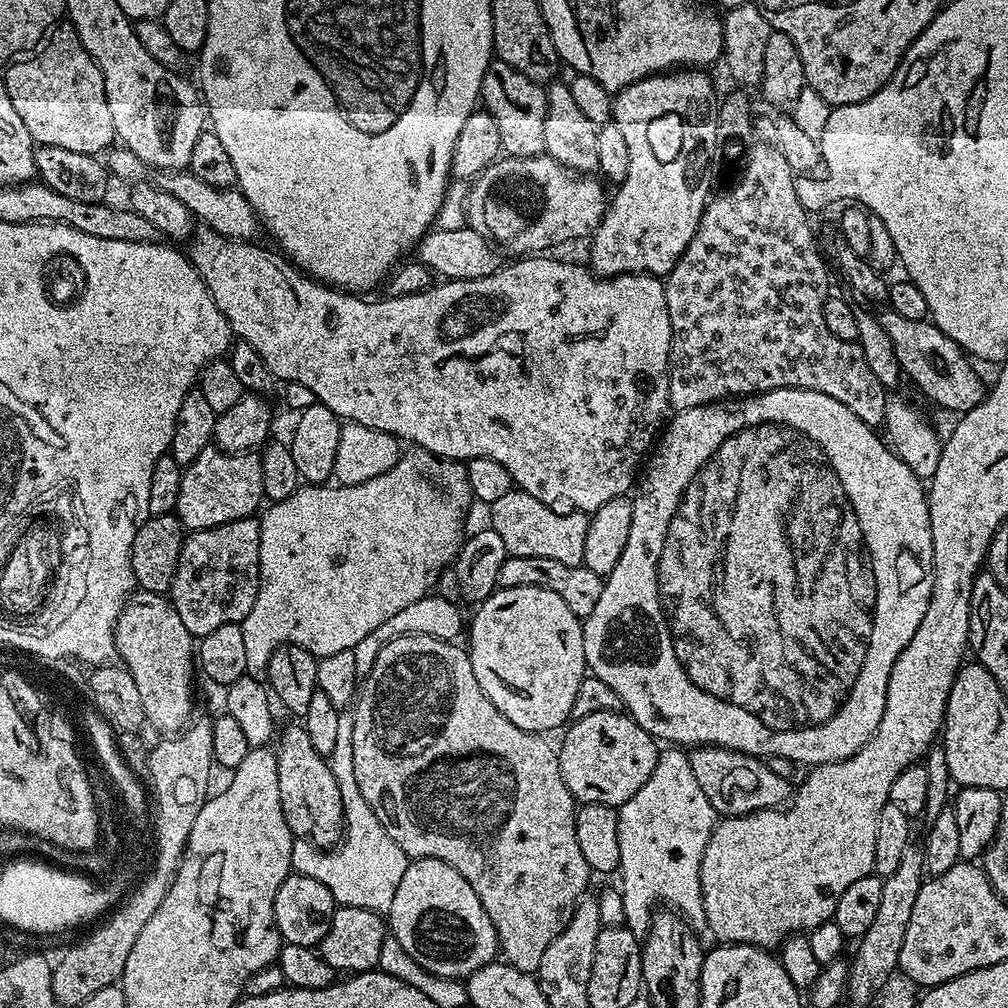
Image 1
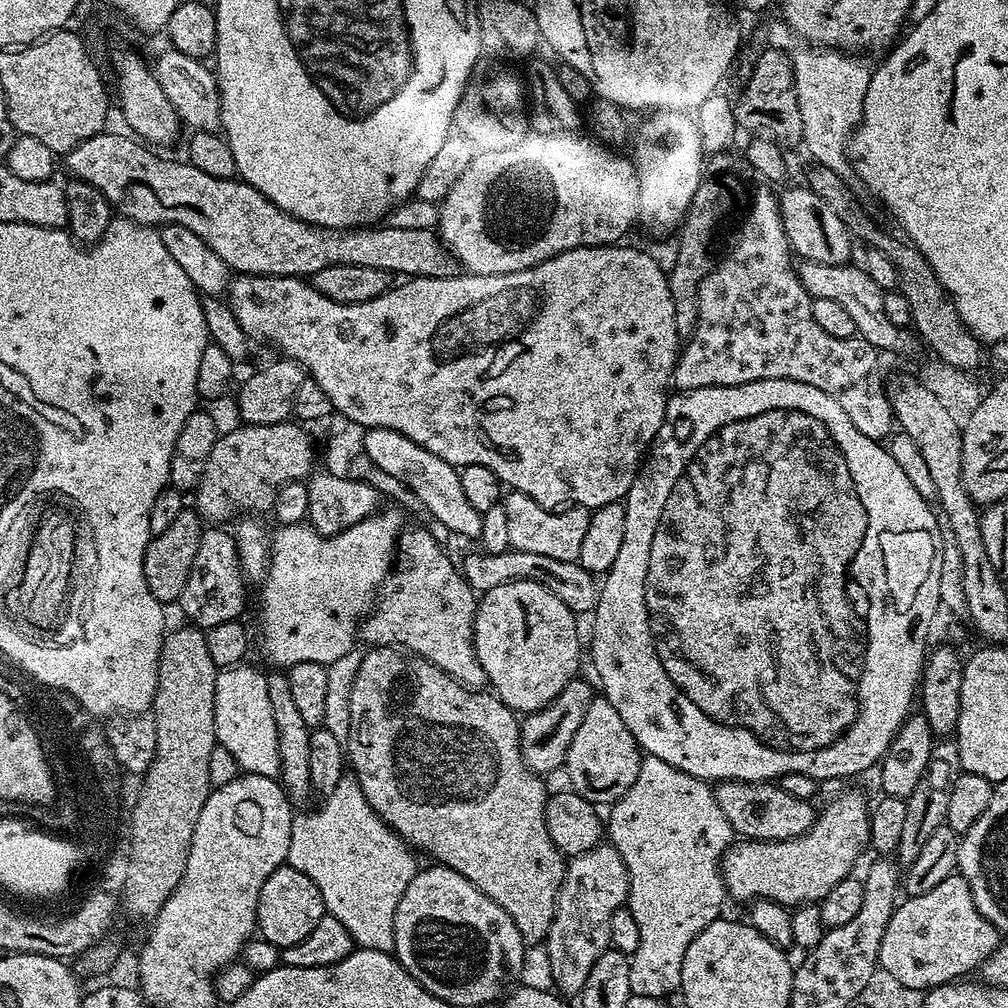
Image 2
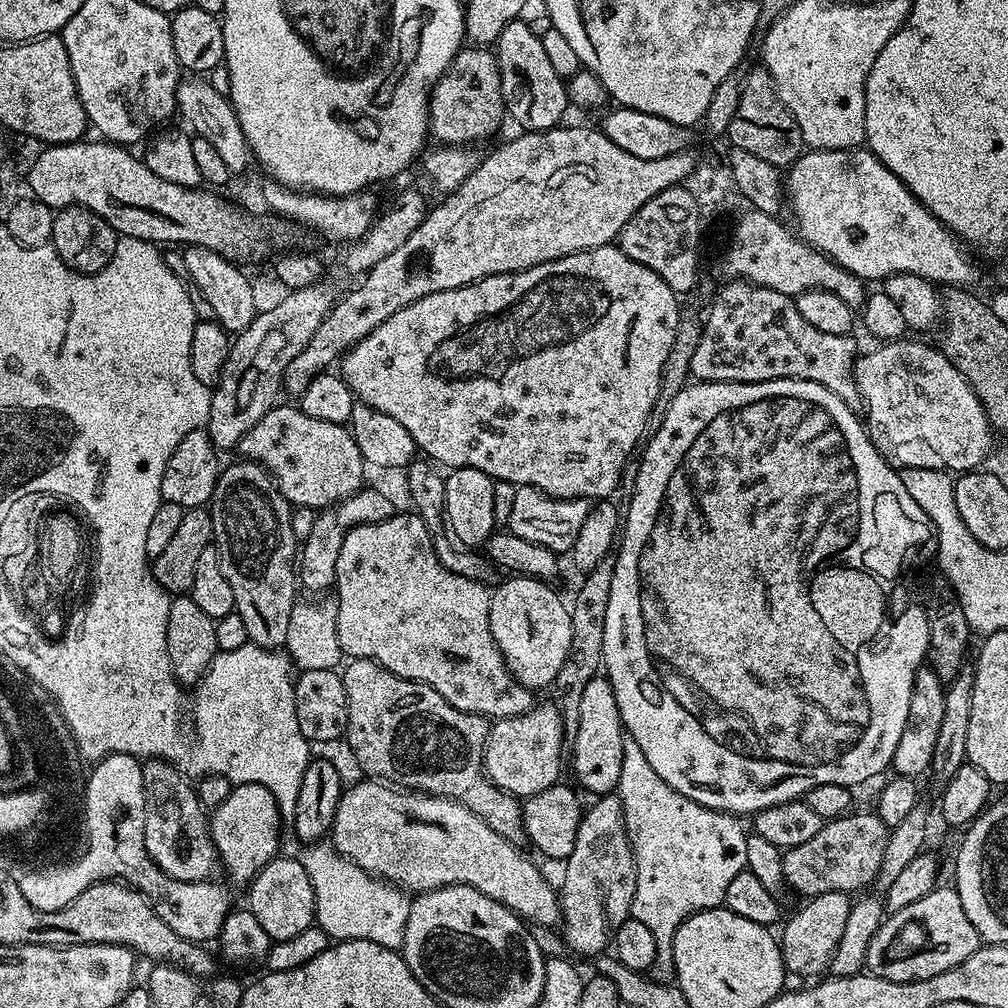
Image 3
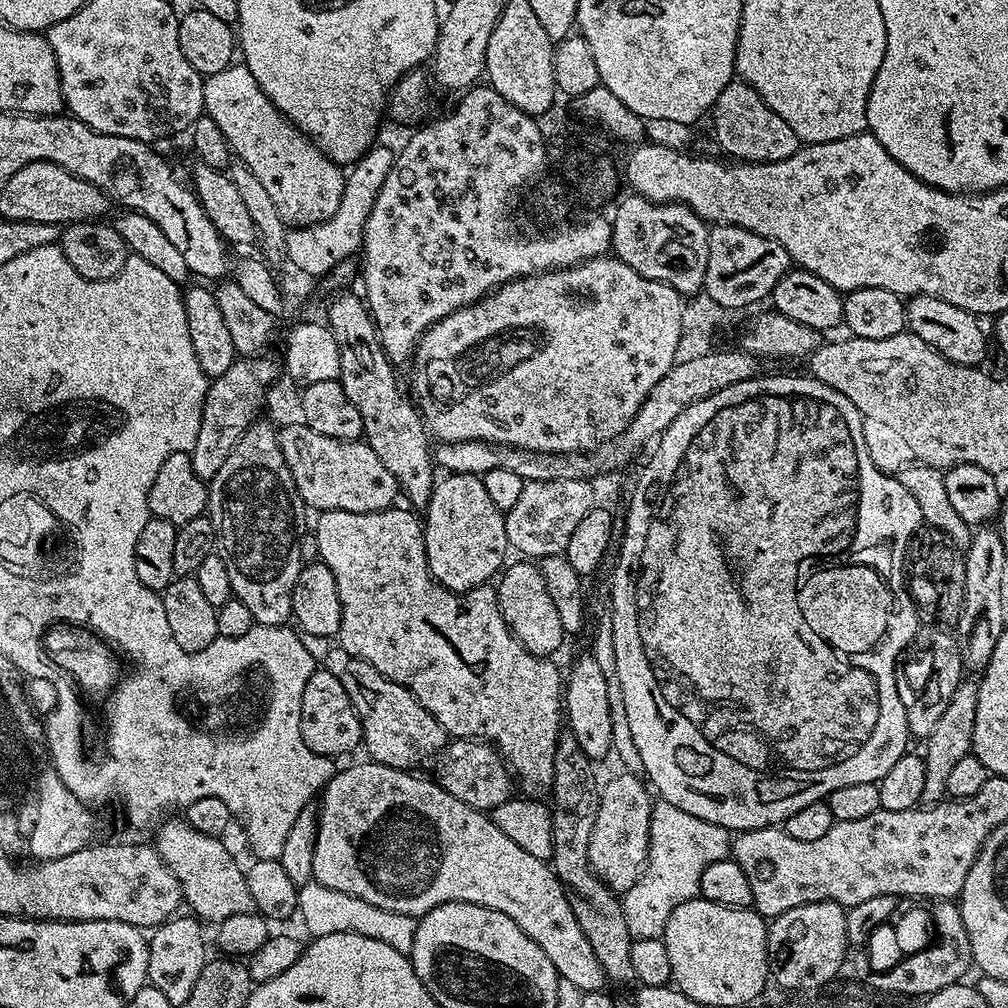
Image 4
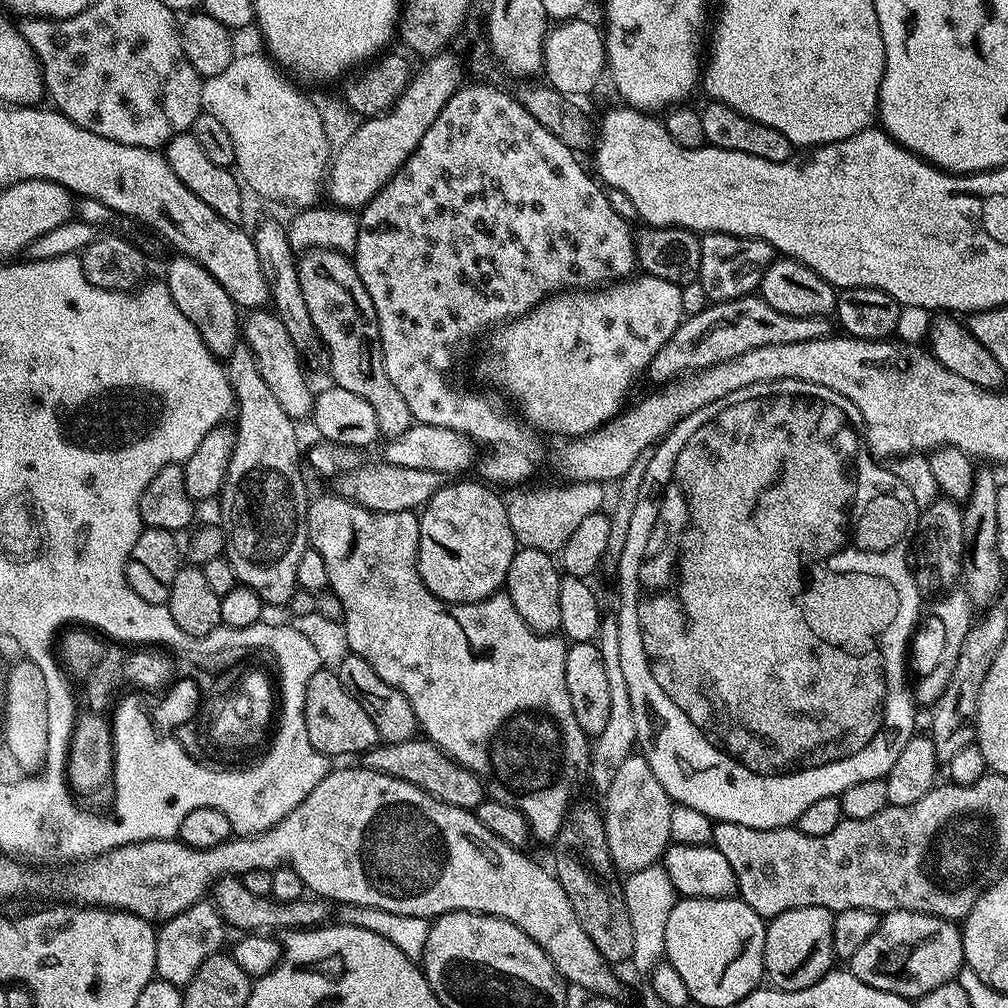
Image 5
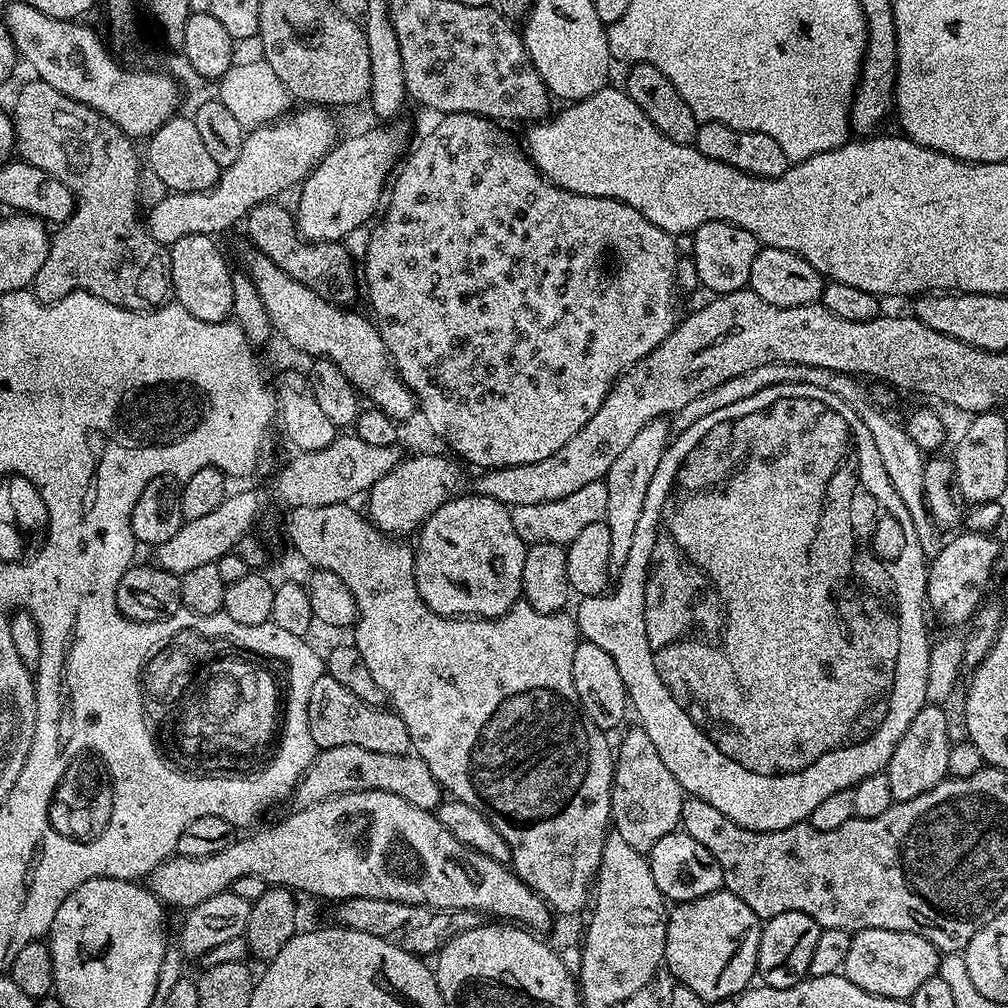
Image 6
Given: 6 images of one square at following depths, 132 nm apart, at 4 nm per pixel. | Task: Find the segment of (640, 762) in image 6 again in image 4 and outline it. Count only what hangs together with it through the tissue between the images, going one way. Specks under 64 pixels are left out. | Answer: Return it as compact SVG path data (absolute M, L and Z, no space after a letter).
M627 770L621 773L600 789L598 818L594 822L594 834L590 834L588 863L596 871L596 877L617 894L628 892L630 886L638 882L653 847L651 828L654 823L654 796L649 785L639 775Z

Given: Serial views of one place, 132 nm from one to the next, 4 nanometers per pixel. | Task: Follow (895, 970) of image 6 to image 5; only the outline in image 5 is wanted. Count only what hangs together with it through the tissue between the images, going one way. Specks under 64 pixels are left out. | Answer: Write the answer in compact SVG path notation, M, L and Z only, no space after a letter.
M944 920L944 928L928 934L922 946L912 944L912 960L906 968L906 974L898 980L886 980L878 974L872 974L872 962L868 962L868 946L861 946L858 954L854 954L850 961L850 970L856 978L866 982L866 986L874 986L883 992L898 994L904 999L917 1001L920 997L930 994L930 990L938 990L938 986L953 983L959 977L961 968L965 967L964 962L964 937L961 929L953 921Z

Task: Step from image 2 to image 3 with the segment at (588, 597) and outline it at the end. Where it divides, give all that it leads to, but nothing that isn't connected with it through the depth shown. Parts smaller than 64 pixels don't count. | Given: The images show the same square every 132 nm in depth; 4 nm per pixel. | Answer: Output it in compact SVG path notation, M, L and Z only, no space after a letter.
M416 458L406 468L406 474L408 474L408 492L412 495L413 505L411 504L411 507L416 515L422 518L422 522L426 522L426 526L430 530L432 541L434 542L434 550L438 554L438 562L442 562L442 566L446 566L446 570L450 570L454 574L462 574L462 578L470 578L479 584L495 585L498 580L498 577L496 577L496 573L498 573L497 566L479 551L465 548L452 535L451 531L446 530L445 525L442 523L444 476L441 469L427 459Z

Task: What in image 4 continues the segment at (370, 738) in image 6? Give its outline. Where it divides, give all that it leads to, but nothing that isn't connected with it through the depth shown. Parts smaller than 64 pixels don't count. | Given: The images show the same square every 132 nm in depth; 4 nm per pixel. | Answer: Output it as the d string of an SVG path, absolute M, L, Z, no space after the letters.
M317 670L310 674L310 682L306 682L306 690L302 690L302 714L300 715L302 742L314 750L314 754L337 758L361 747L364 735L358 714L350 702L350 694L342 686L339 676L325 670Z

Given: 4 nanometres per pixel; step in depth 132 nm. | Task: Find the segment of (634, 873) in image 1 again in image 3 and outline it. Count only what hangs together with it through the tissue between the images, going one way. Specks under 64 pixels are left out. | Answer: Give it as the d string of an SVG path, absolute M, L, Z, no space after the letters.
M627 734L622 738L622 778L618 778L618 795L624 807L624 825L632 843L632 856L636 859L636 889L630 916L631 919L643 922L650 934L654 934L656 961L650 969L651 979L668 982L674 976L672 943L678 926L682 926L682 922L686 922L686 918L696 912L705 912L723 905L730 881L747 869L746 842L749 833L744 832L740 825L743 823L731 812L707 808L686 798L686 794L678 794L674 786L666 786L666 782L654 774L650 762L646 762L646 754L642 754L638 742L634 742L634 738Z

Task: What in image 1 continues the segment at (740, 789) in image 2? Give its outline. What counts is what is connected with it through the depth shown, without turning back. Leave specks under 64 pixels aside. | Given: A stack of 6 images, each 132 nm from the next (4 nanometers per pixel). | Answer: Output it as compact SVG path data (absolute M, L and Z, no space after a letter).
M696 746L688 752L690 758L690 770L694 770L694 779L698 787L706 794L710 806L721 817L745 816L751 812L761 812L767 808L778 808L789 803L793 795L793 785L786 778L778 778L778 774L770 771L770 763L765 762L758 756L747 756L744 752L735 752L729 748L718 748L715 746Z

